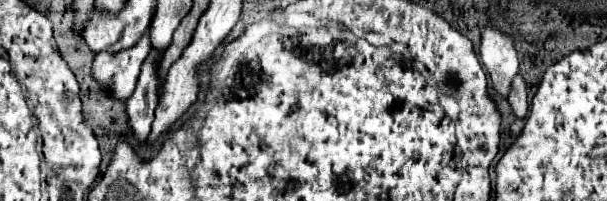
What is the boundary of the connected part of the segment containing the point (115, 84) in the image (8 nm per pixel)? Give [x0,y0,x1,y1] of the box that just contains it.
[91,31,149,101]

